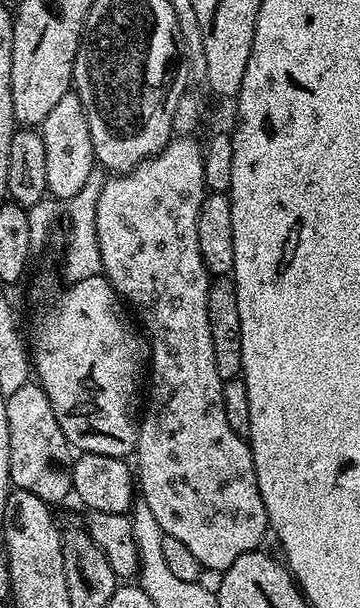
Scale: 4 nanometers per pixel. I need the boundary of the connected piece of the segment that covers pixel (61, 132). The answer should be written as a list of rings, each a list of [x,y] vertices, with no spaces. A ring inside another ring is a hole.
[[[71,91],[52,107],[48,119],[40,127],[44,139],[44,156],[46,156],[45,174],[48,178],[47,194],[59,202],[65,203],[88,183],[88,175],[96,172],[92,135],[88,131],[88,119],[84,107],[80,103],[78,94]]]

